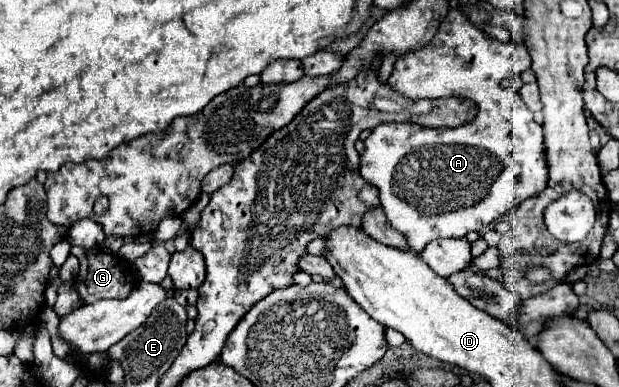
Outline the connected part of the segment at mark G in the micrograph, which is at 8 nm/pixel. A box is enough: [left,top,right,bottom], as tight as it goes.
[71,246,135,302]

